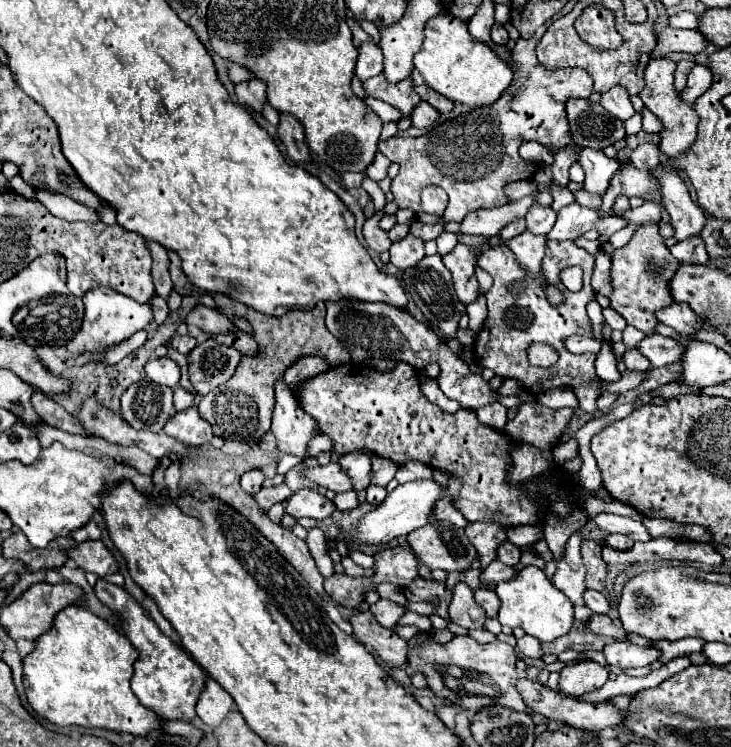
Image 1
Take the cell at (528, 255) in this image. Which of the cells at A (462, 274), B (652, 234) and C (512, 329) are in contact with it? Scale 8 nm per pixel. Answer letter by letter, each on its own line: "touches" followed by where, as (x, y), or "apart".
A: apart
B: apart
C: touches (522, 265)

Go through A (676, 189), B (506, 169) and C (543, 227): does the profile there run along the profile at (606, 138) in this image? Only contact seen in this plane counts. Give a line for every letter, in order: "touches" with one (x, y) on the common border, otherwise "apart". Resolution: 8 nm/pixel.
A: apart
B: touches (566, 115)
C: apart

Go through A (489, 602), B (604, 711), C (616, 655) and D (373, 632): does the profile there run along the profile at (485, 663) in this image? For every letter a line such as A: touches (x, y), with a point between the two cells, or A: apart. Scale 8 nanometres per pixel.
A: apart
B: touches (522, 697)
C: apart
D: touches (407, 653)

